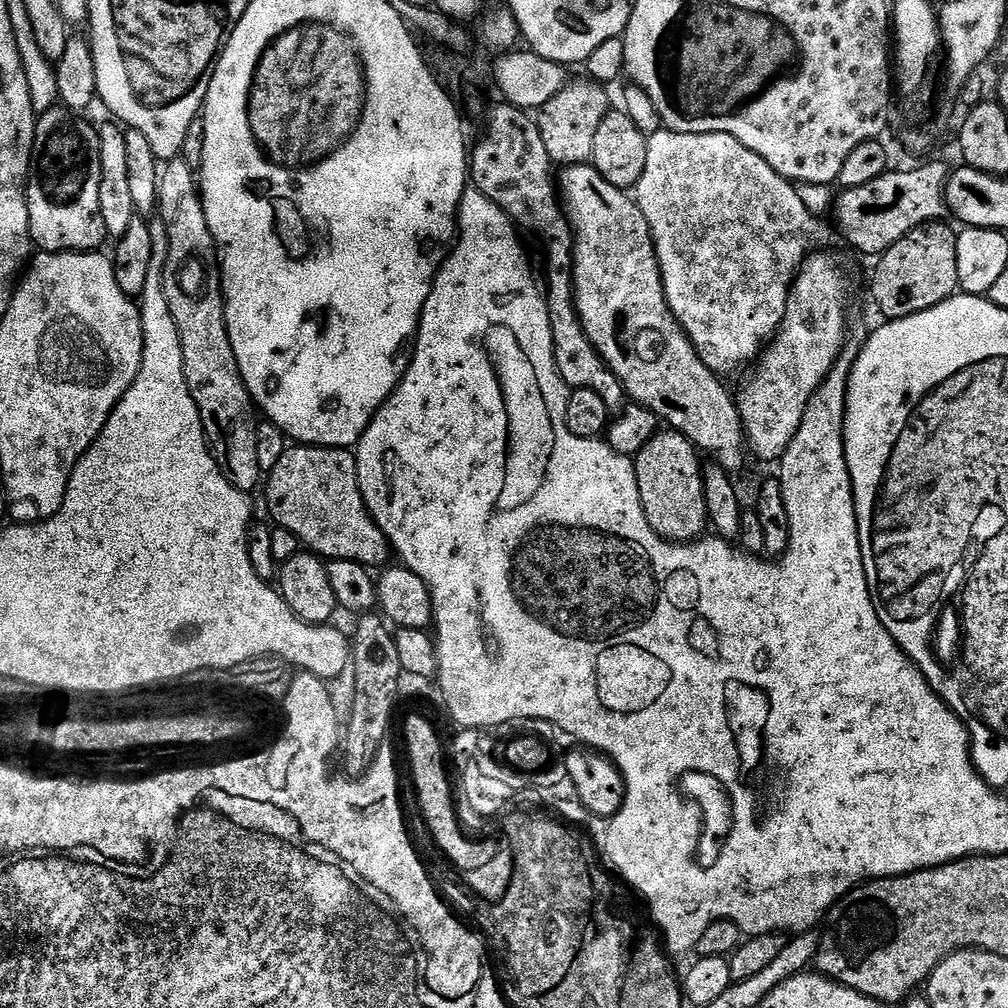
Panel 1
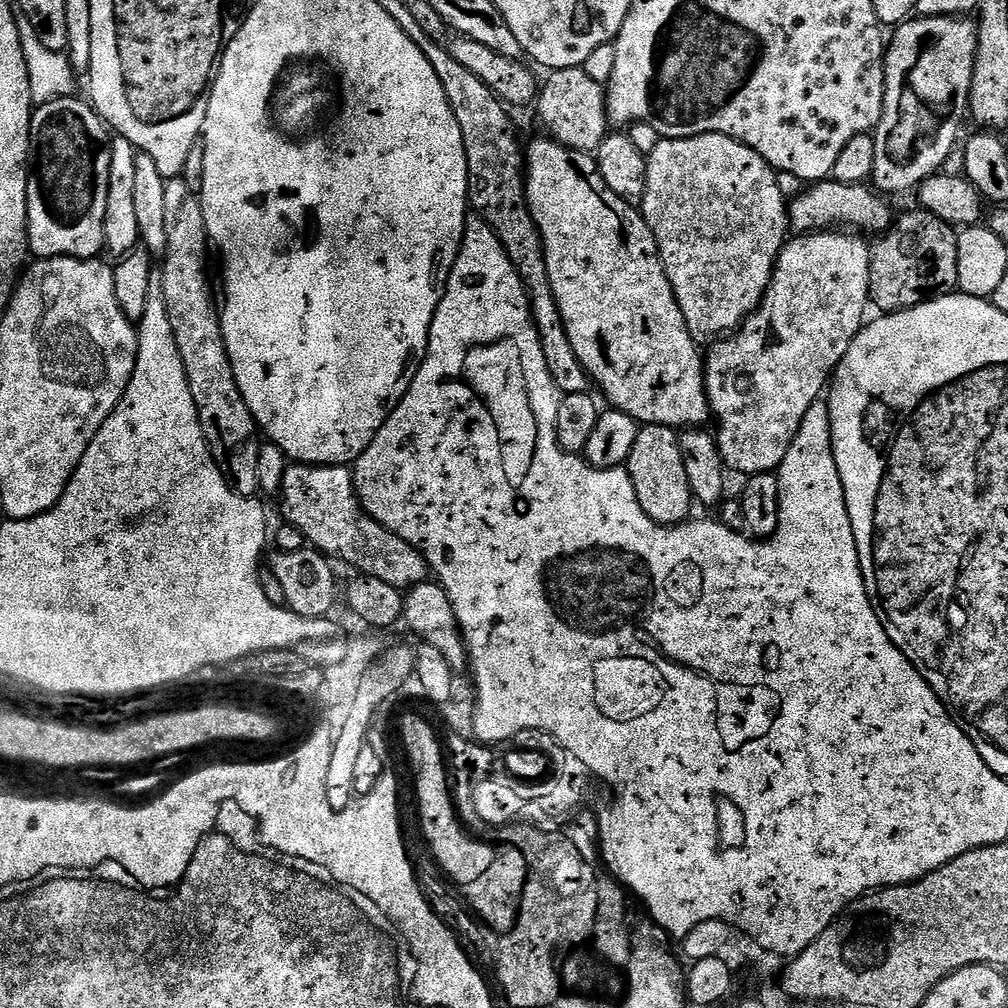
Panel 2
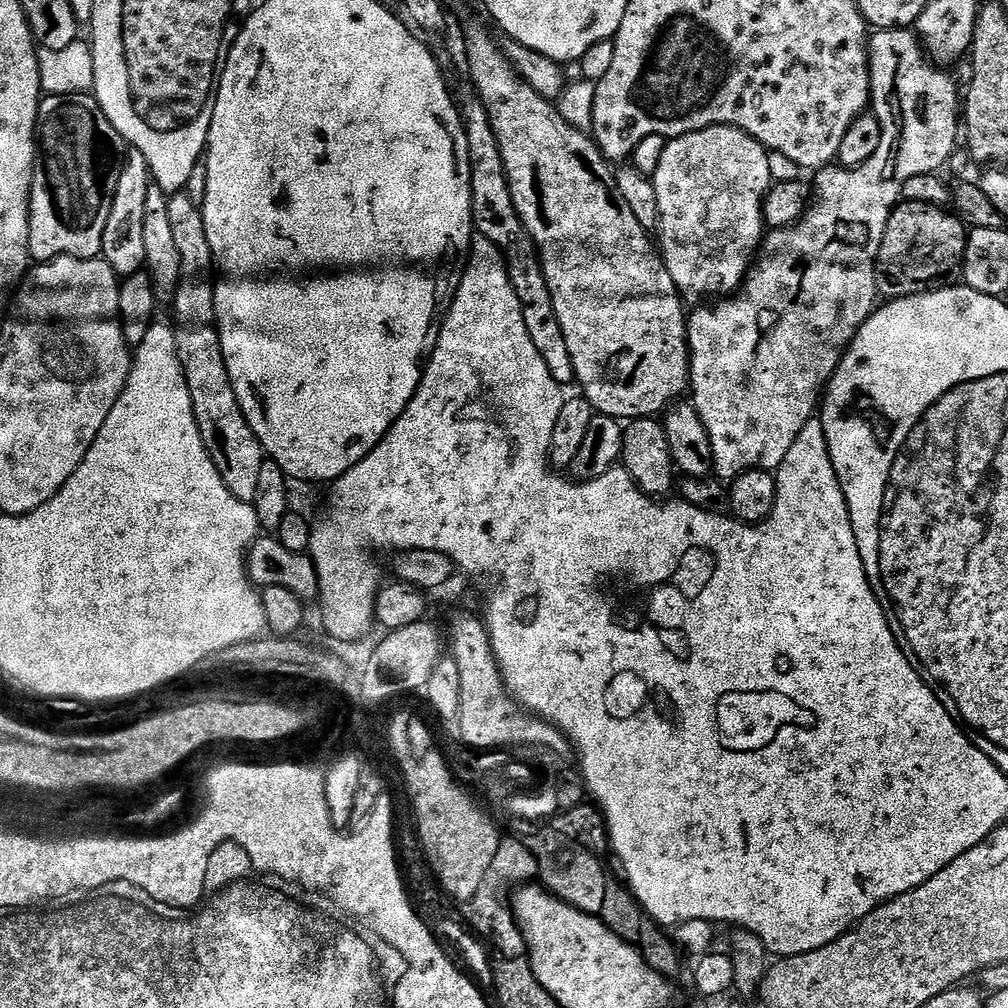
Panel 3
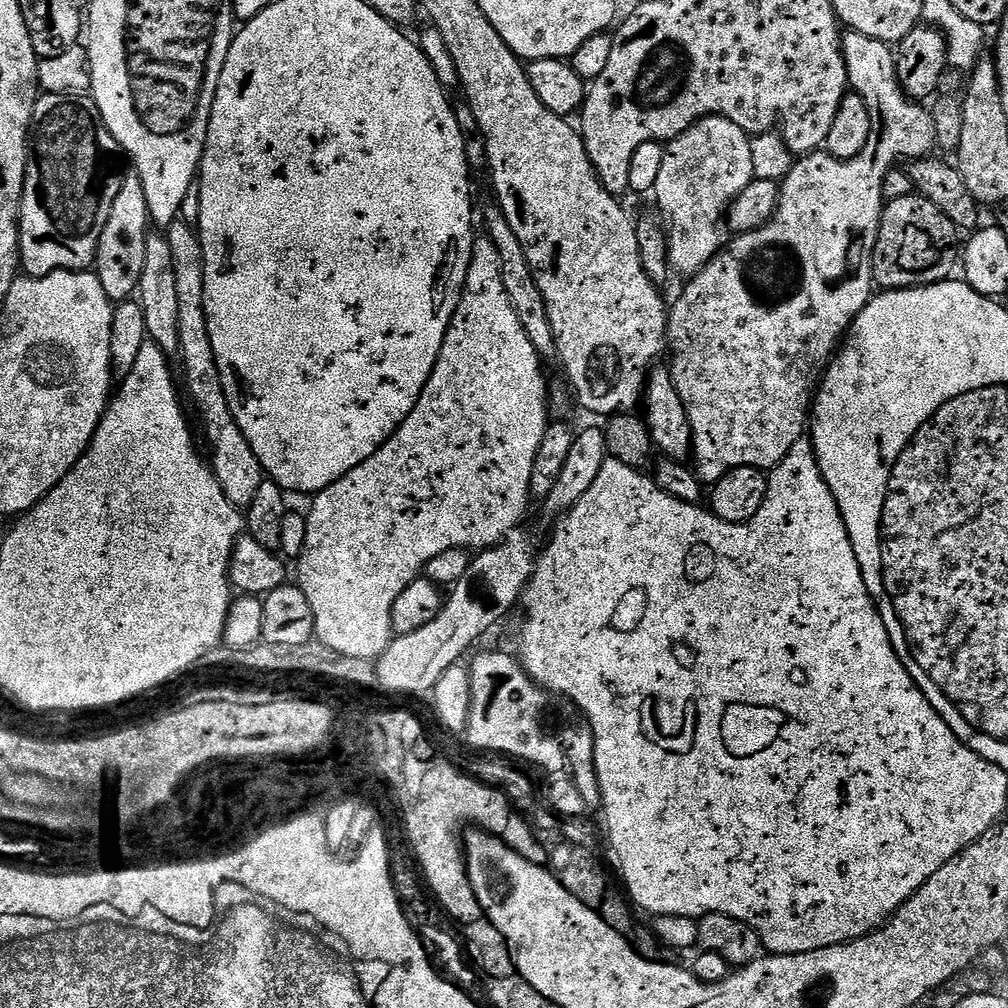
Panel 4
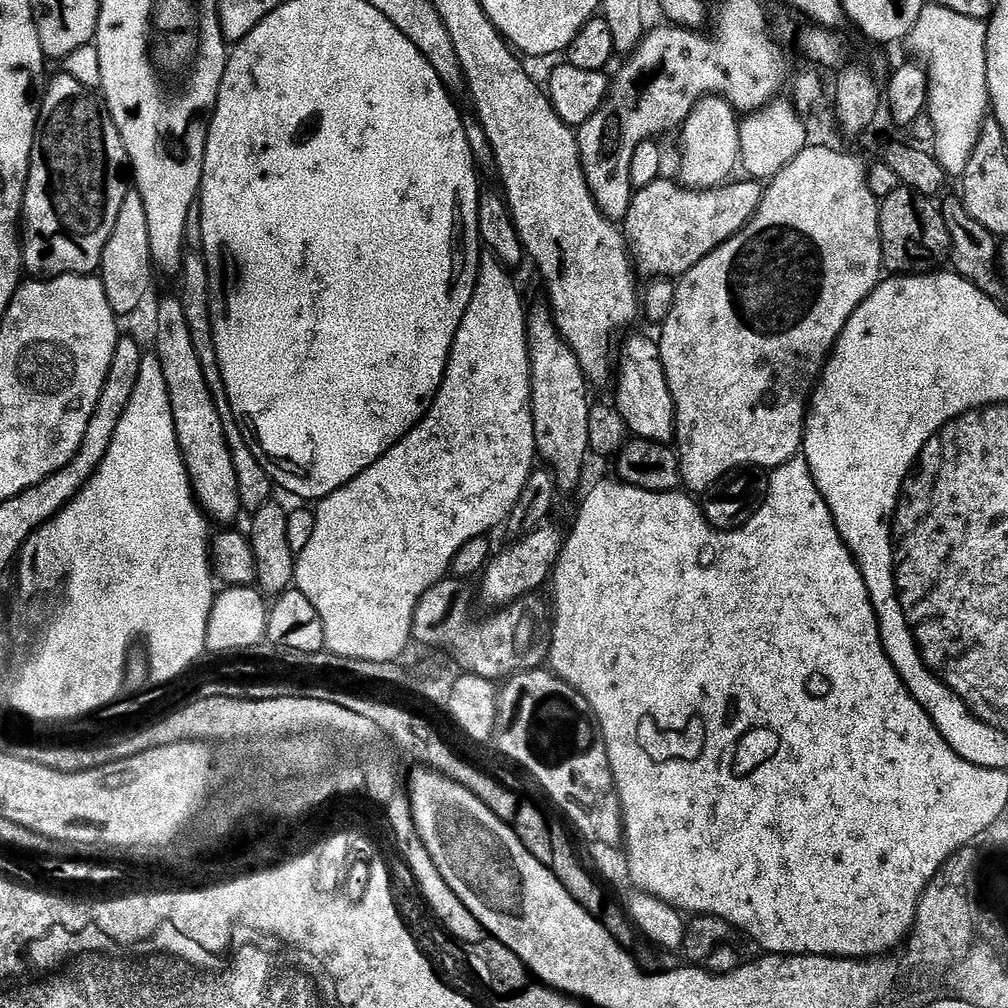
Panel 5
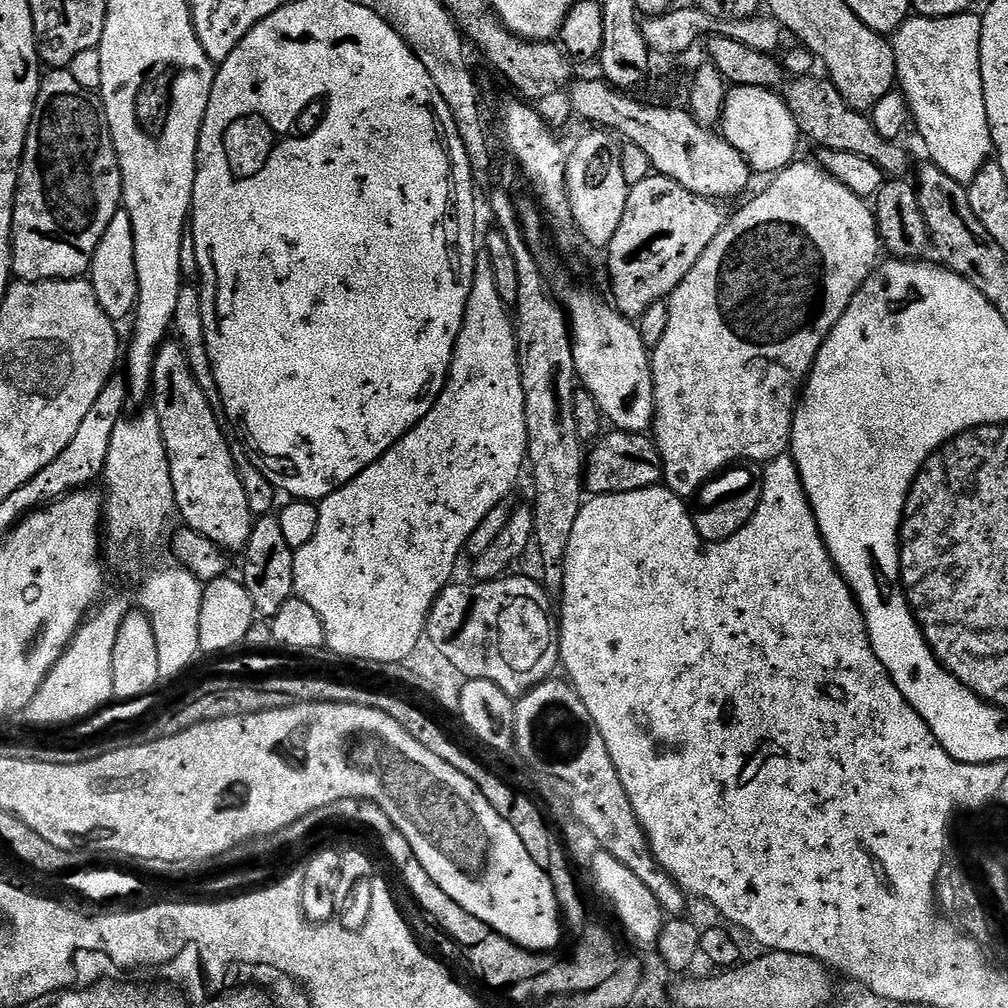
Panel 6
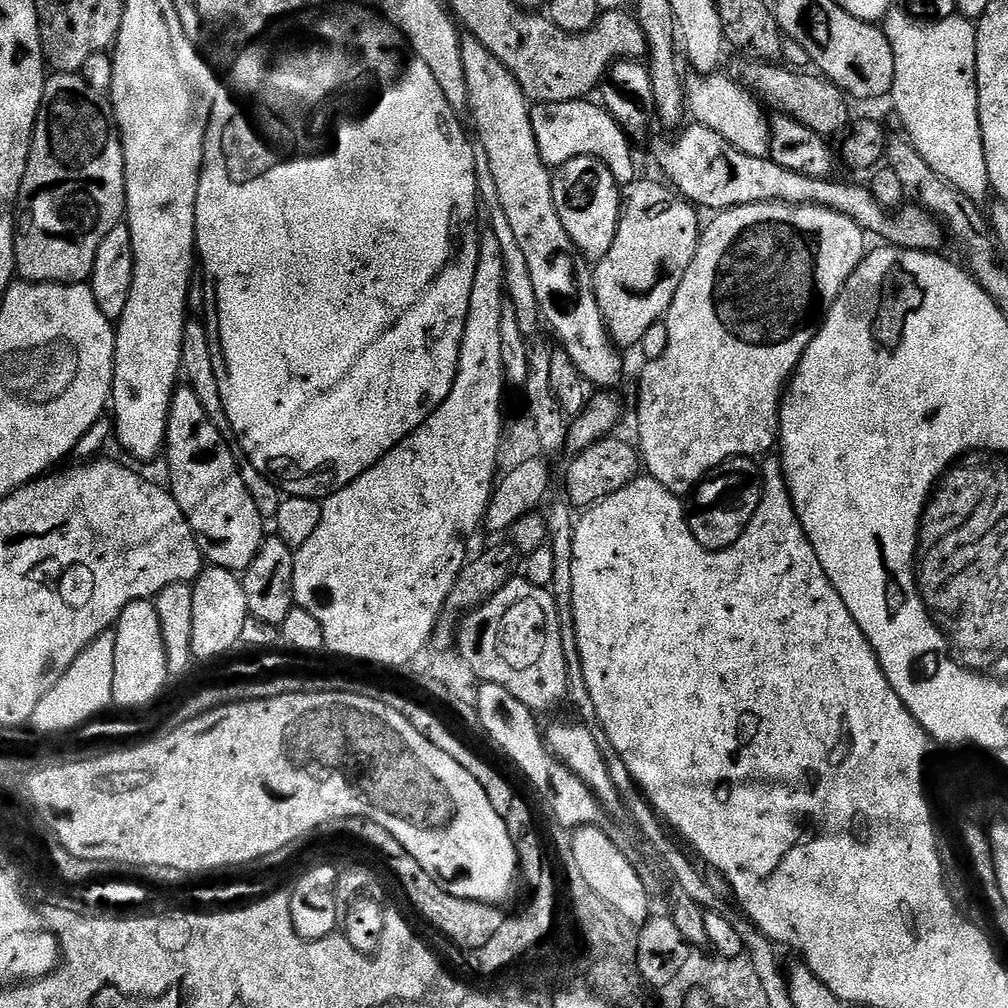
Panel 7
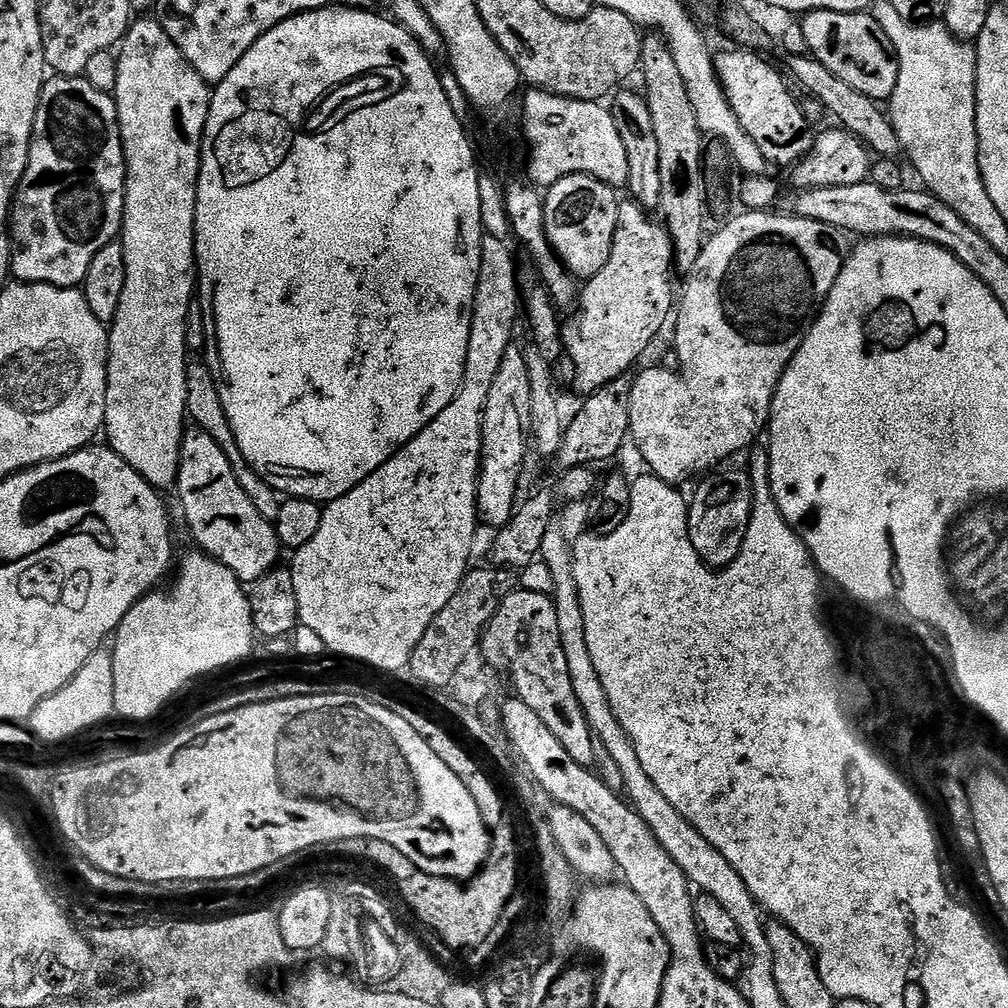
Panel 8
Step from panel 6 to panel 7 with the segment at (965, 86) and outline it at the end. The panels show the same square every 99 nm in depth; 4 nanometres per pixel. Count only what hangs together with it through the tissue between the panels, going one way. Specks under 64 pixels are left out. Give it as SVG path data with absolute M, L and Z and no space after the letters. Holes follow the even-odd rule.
M893 10L882 22L882 27L890 46L894 50L896 81L892 92L917 92L916 97L900 96L896 100L896 112L904 119L907 139L930 162L939 176L946 178L962 194L977 202L989 195L988 167L984 153L983 132L980 129L979 90L976 85L976 24L959 14L944 20L925 20L907 11Z

